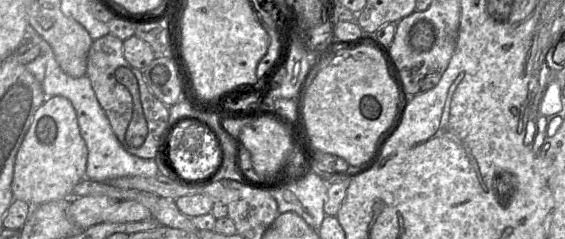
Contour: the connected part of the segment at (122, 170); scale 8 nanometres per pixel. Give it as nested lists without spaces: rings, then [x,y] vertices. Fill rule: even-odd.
[[[28,19],[23,41],[36,43],[41,49],[40,55],[46,57],[46,71],[42,82],[42,89],[46,97],[63,96],[71,102],[76,111],[80,134],[88,149],[87,179],[97,182],[108,182],[120,177],[154,177],[159,174],[159,169],[154,159],[139,158],[129,154],[122,147],[97,100],[88,76],[74,78],[67,75],[57,63],[51,46],[28,24]]]

